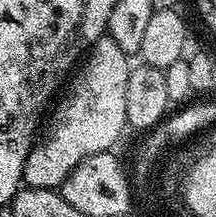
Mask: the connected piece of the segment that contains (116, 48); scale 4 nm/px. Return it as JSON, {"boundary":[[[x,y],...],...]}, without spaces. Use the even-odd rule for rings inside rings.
{"boundary":[[[104,37],[95,42],[82,60],[81,66],[74,72],[73,78],[70,80],[71,88],[69,88],[69,83],[66,90],[62,92],[61,98],[54,104],[55,116],[51,119],[51,128],[47,131],[47,139],[40,138],[32,146],[23,170],[23,183],[26,186],[62,188],[65,177],[69,177],[69,173],[73,173],[73,169],[77,169],[77,165],[81,165],[81,161],[85,161],[85,157],[89,157],[93,153],[110,151],[116,146],[114,143],[118,141],[123,127],[128,126],[125,113],[125,85],[129,85],[130,72],[129,56],[121,49],[121,45],[117,45],[117,41]]]}

